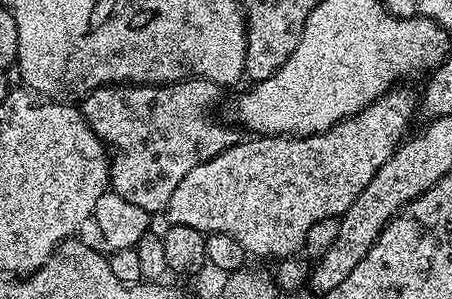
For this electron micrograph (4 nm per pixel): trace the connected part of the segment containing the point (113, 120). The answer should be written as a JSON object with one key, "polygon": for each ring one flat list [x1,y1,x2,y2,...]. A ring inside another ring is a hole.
{"polygon":[[203,78,163,85,95,87,83,96,80,114,100,142,110,148,111,190,138,209,164,211,174,189,194,165,218,157,238,141,235,126,227,127,212,116,220,94,219,83]]}

